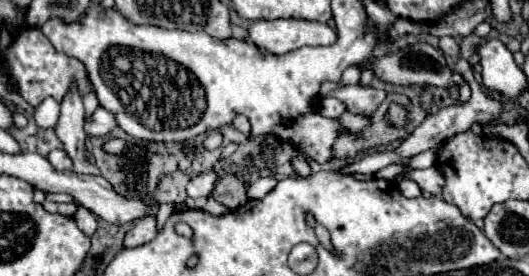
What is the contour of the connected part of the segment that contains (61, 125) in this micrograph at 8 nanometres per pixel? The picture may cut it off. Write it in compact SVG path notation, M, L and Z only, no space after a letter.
M73 82L73 88L65 94L65 100L61 102L61 116L55 126L59 140L65 146L65 152L73 160L73 172L77 174L93 174L99 176L97 166L91 164L85 156L85 130L83 130L83 120L85 120L85 108L83 108L83 98L77 92L77 84Z

